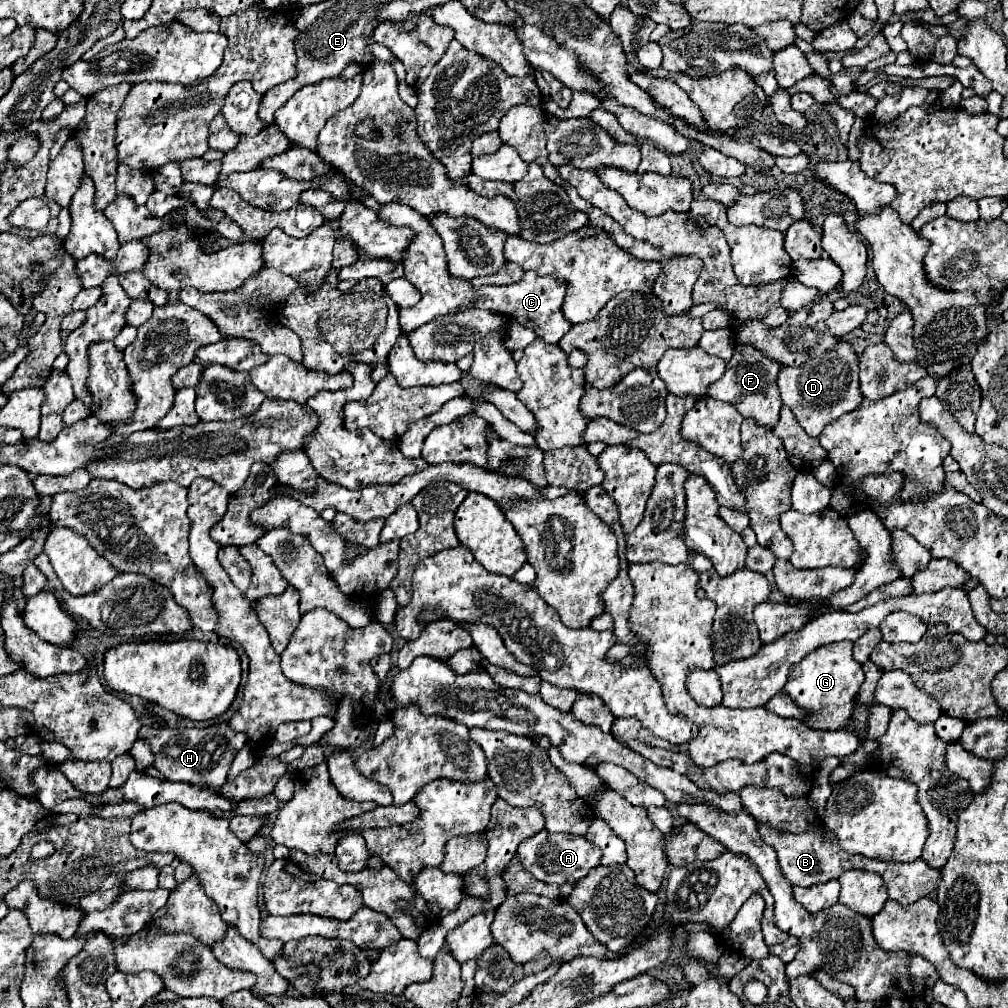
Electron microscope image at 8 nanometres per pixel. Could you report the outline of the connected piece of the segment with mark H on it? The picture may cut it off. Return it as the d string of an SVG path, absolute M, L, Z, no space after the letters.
M214 723L202 729L154 729L142 727L138 737L148 741L154 753L154 767L168 781L184 781L198 787L220 789L226 783L226 773L236 753L246 745L246 735L232 731L226 723Z

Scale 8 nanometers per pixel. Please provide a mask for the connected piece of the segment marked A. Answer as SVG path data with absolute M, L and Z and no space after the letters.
M546 829L524 839L524 843L520 843L516 857L520 861L520 865L538 881L544 883L556 883L556 885L564 885L564 883L576 883L578 879L582 879L592 867L600 865L600 849L586 841L584 837L576 837L576 835L568 835L568 833L548 833Z

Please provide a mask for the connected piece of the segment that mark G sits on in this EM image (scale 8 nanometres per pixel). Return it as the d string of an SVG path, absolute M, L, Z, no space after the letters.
M840 641L840 643L830 643L824 647L818 647L816 651L808 653L800 663L796 663L790 669L790 677L784 685L784 691L792 697L792 701L798 707L810 709L810 711L820 711L820 719L806 721L808 727L812 729L842 729L844 719L852 713L854 707L854 697L864 681L862 665L852 657L852 643L850 641Z

